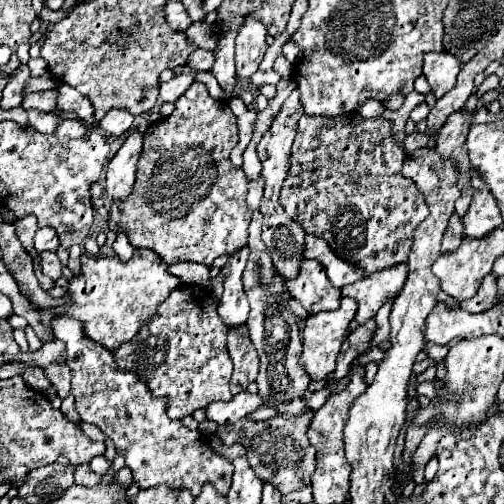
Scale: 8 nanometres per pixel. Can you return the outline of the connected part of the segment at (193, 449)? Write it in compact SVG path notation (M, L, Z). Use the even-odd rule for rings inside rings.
M58 317L58 321L54 321L54 337L66 343L66 363L72 369L72 395L76 397L76 405L74 405L76 413L80 415L82 421L96 425L108 439L112 439L118 455L124 455L126 467L132 469L132 479L140 489L148 489L154 485L168 485L170 489L188 487L196 497L204 483L214 485L218 479L224 479L224 491L218 493L224 495L228 493L234 465L230 465L226 457L214 453L208 439L202 437L200 431L190 431L182 425L182 421L170 419L166 415L166 399L152 397L146 385L134 373L118 371L114 363L114 355L108 349L102 349L102 345L94 345L94 341L86 341L82 333L82 325L78 325L78 321L70 321L68 317Z

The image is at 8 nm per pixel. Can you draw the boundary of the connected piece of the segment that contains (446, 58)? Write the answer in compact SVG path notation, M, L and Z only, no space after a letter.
M446 51L428 53L424 57L424 75L430 83L432 93L438 99L454 87L458 71L460 71L460 61Z

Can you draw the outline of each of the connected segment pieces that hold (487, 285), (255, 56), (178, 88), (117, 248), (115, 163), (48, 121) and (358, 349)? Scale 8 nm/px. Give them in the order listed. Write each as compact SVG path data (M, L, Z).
M490 273L484 277L478 293L472 299L460 301L460 309L472 311L472 313L482 313L482 311L488 311L490 307L494 307L496 301L498 301L496 299L496 277Z
M246 19L236 37L236 77L238 79L248 79L252 73L258 71L258 63L262 61L266 47L268 47L266 45L266 27L262 23L258 23L258 19Z
M192 71L174 77L174 81L160 83L160 93L158 93L160 103L164 103L164 101L174 103L174 101L176 101L176 99L178 99L178 97L180 97L192 83L194 83L194 73L192 73Z
M120 231L120 233L118 233L118 239L116 239L114 245L112 245L112 251L114 251L114 255L116 255L120 261L126 261L126 259L132 257L134 247L128 243L128 237Z
M132 131L118 153L110 159L106 167L106 195L108 199L122 199L130 195L134 185L136 165L142 157L142 133Z
M28 109L28 123L32 129L38 129L42 133L54 133L54 125L58 125L58 117L54 113L38 113L34 109Z
M370 319L366 323L362 323L360 329L354 329L342 343L342 349L336 357L336 371L332 373L332 379L338 381L342 377L346 377L348 369L350 369L350 363L360 357L368 347L370 347L370 339L376 331L376 321Z

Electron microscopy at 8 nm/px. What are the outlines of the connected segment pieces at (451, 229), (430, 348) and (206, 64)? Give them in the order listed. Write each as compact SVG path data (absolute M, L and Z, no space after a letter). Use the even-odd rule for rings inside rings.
M454 213L454 215L450 217L450 221L448 221L446 233L444 233L444 237L442 237L442 251L446 253L446 251L458 249L462 237L464 237L464 227L462 227L460 217Z
M427 342L426 347L424 347L424 351L428 353L428 359L432 359L434 363L440 363L446 357L449 349L448 345L434 345L434 343L430 342Z
M196 49L188 57L188 67L194 71L210 71L212 63L214 63L214 53L206 51L206 49Z

